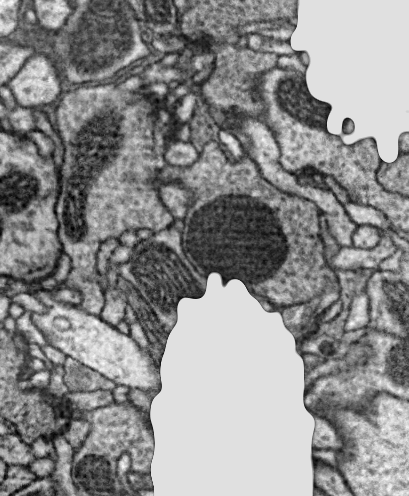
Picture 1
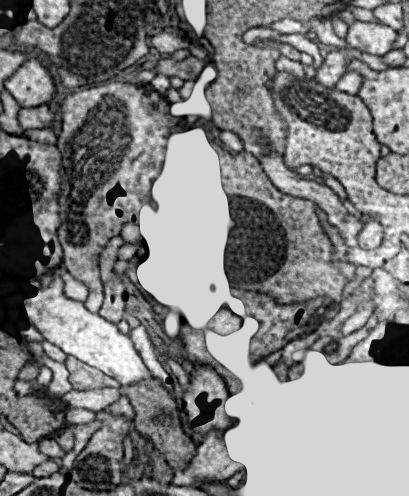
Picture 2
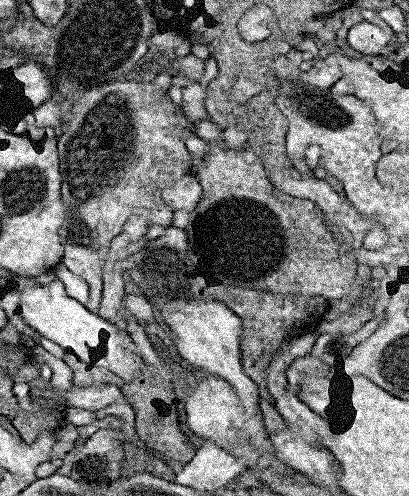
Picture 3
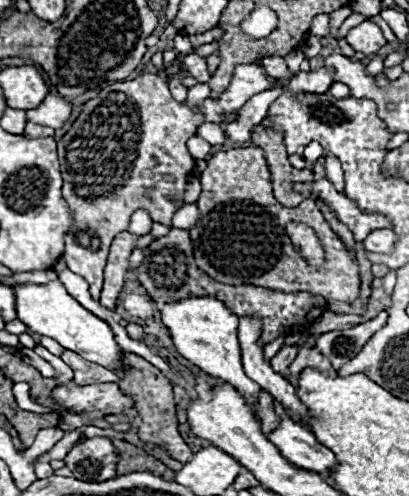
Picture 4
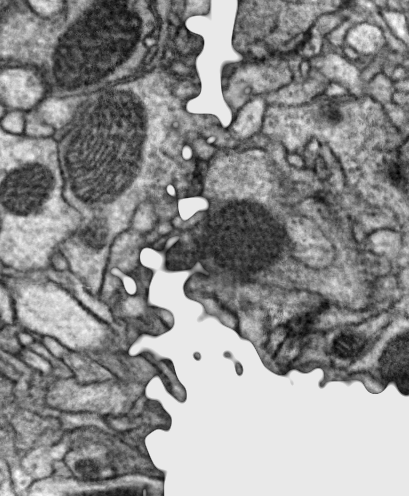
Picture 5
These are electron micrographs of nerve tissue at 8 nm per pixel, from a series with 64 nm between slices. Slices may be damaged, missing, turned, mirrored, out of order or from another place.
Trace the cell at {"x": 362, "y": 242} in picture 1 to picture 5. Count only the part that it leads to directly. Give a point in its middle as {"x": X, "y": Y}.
{"x": 385, "y": 244}

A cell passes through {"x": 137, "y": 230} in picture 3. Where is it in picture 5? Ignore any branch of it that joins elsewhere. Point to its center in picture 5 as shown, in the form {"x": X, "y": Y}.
{"x": 146, "y": 219}

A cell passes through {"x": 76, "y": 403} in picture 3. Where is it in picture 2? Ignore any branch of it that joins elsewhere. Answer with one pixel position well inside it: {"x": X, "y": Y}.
{"x": 95, "y": 400}

